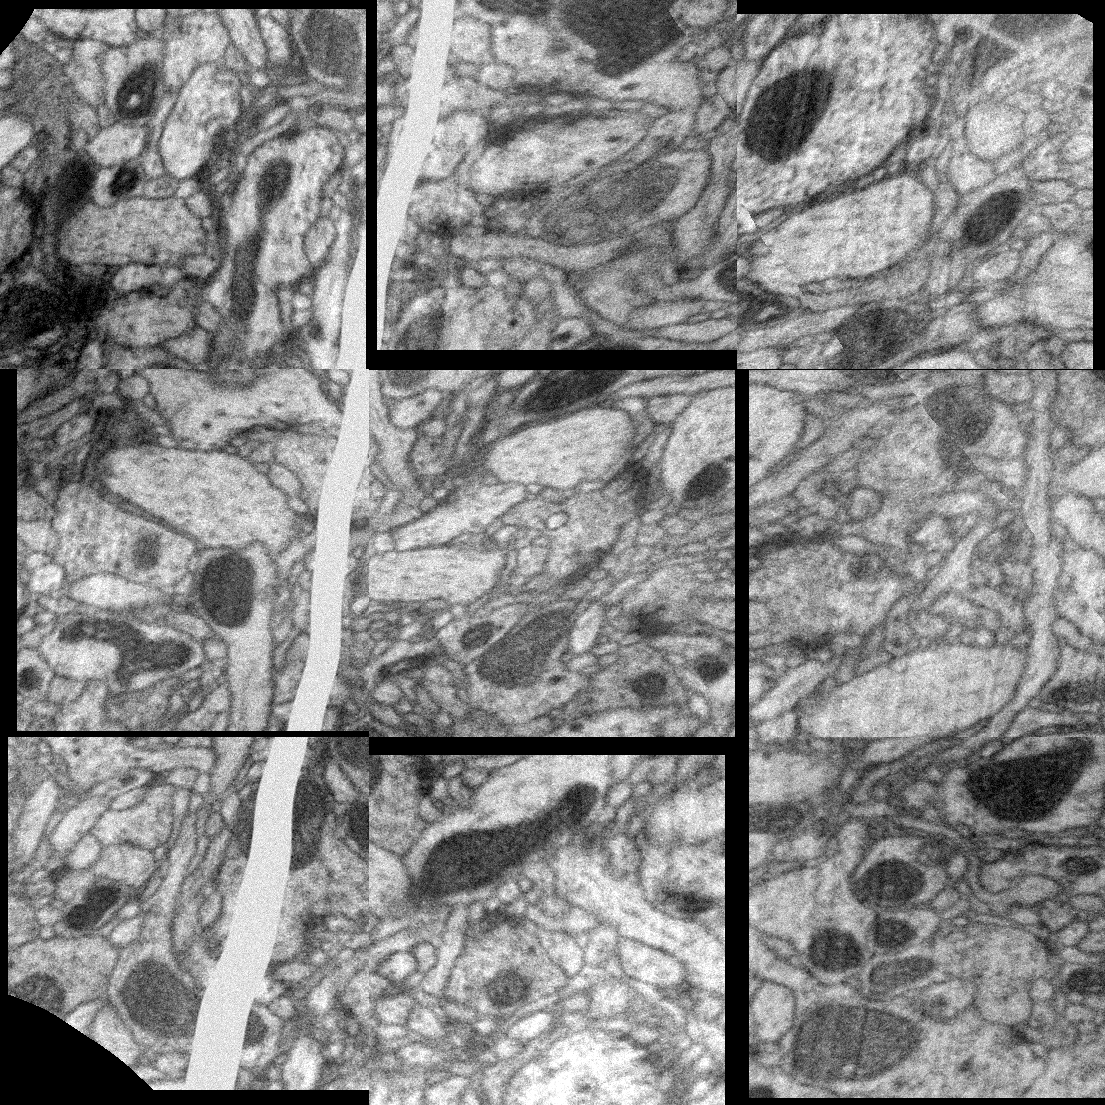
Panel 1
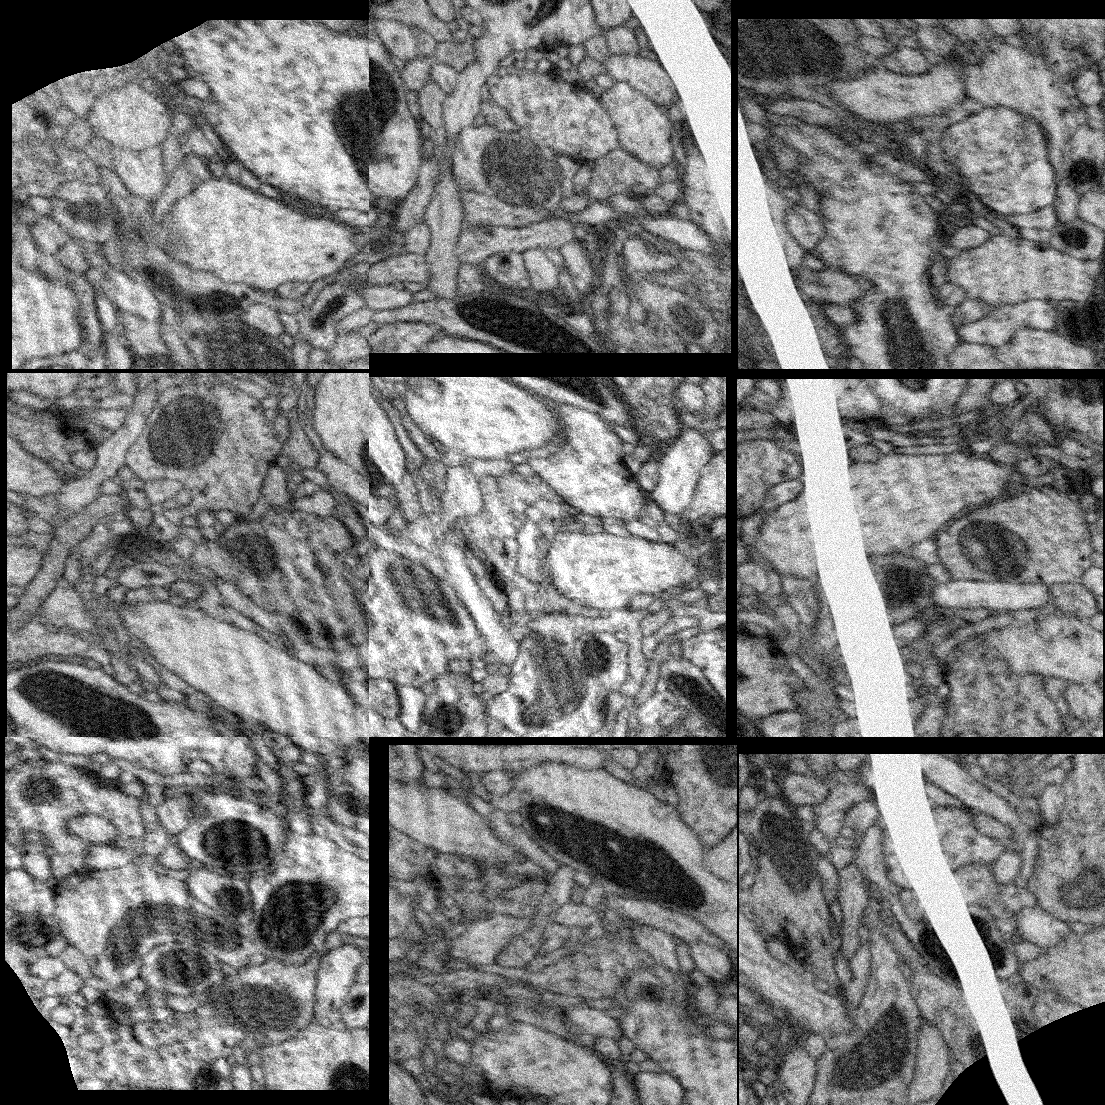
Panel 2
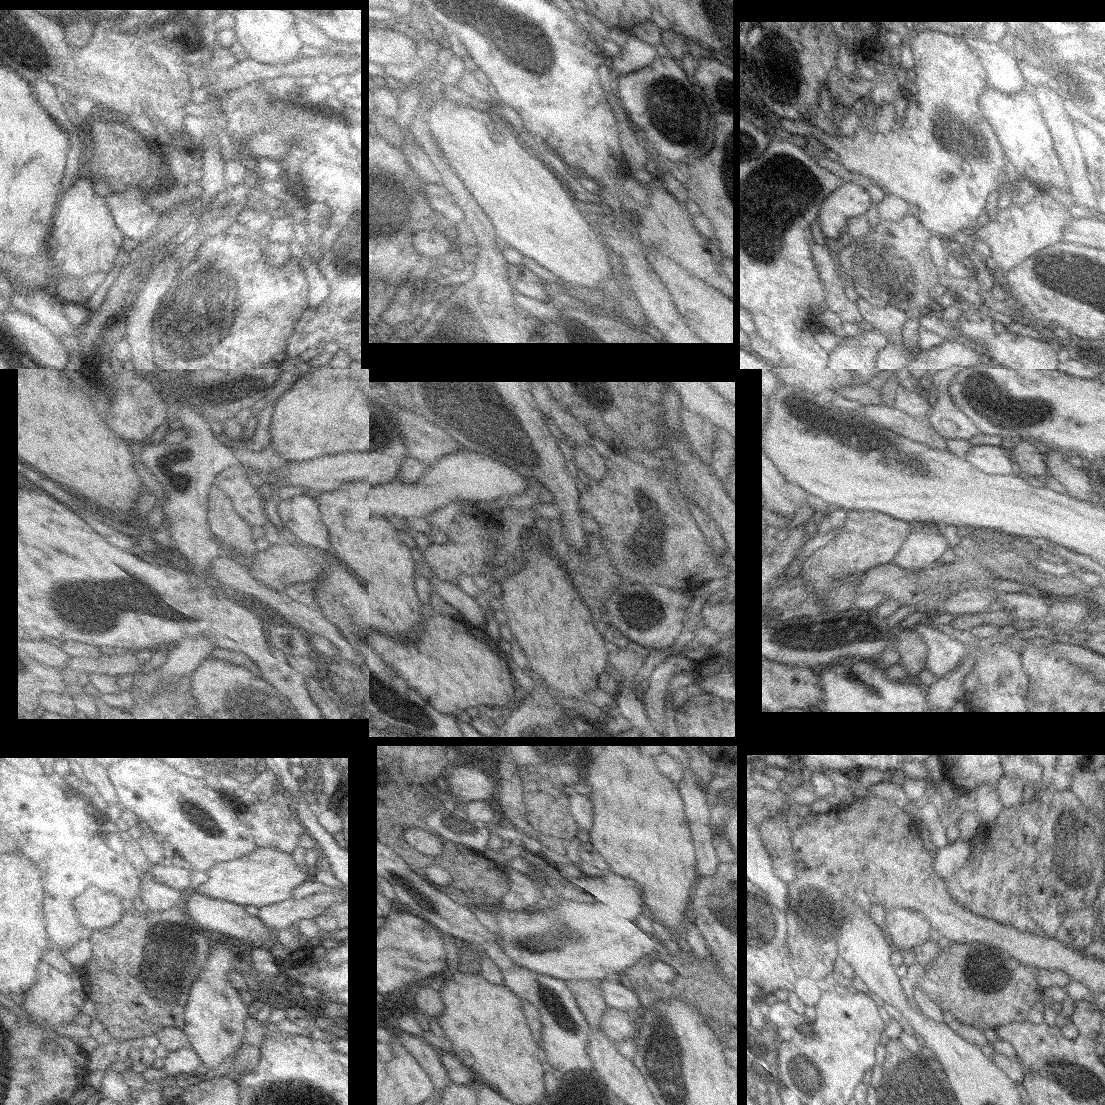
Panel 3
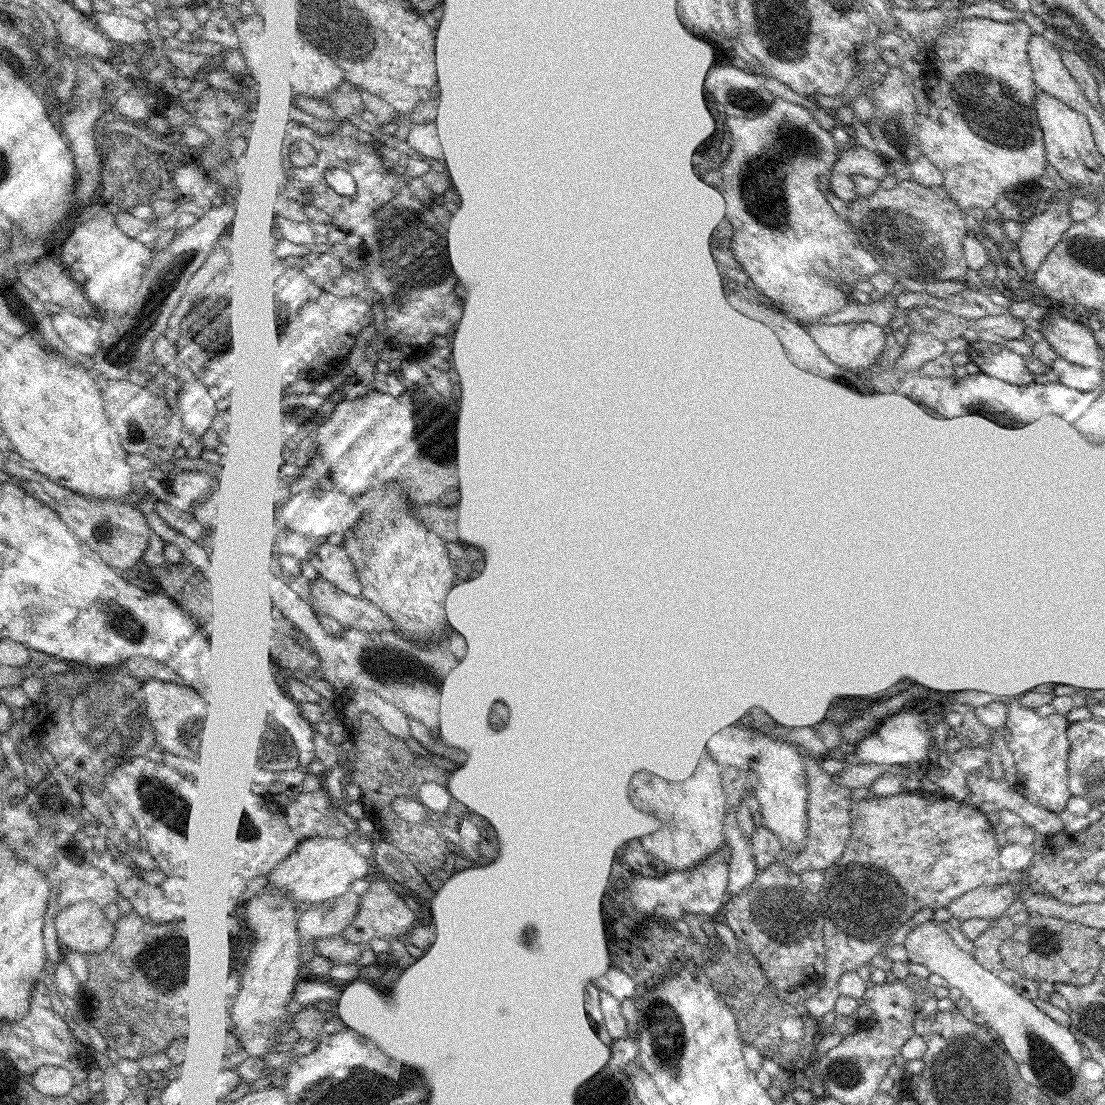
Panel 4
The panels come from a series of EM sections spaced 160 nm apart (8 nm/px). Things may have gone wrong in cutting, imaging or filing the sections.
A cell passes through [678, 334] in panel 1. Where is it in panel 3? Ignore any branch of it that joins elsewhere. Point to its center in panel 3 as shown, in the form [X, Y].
[249, 501]

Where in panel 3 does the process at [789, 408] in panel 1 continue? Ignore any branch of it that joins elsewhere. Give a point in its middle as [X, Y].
[322, 412]

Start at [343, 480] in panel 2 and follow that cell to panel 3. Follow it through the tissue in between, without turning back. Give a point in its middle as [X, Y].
[428, 443]

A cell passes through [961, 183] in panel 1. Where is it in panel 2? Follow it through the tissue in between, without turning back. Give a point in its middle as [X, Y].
[145, 175]

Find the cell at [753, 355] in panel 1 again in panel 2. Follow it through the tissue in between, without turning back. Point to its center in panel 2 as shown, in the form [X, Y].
[352, 346]

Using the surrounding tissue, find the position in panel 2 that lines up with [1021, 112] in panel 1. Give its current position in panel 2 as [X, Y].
[100, 114]

